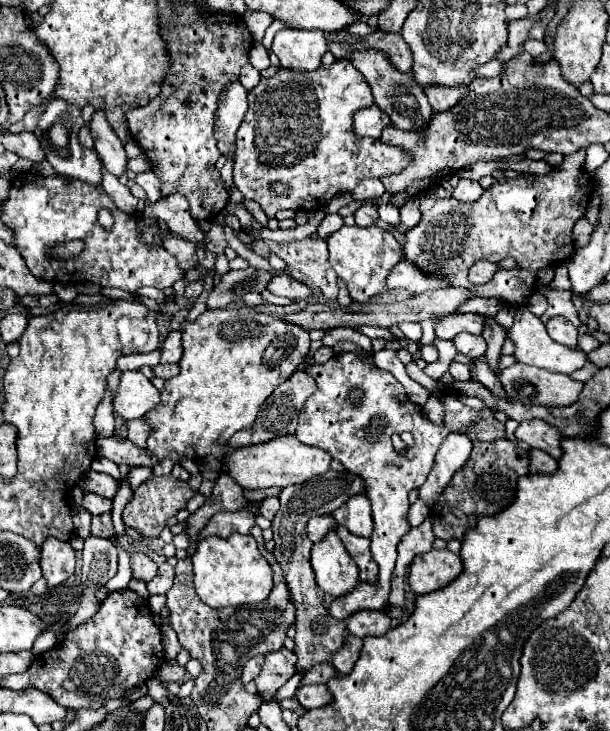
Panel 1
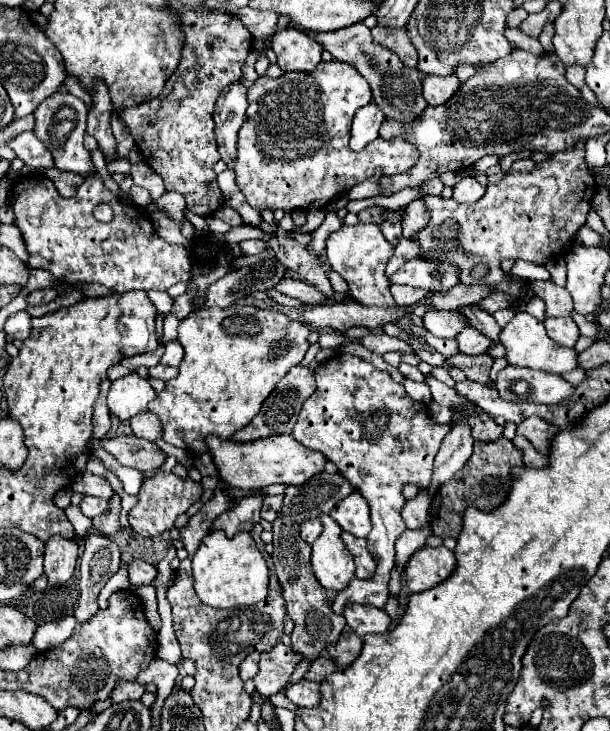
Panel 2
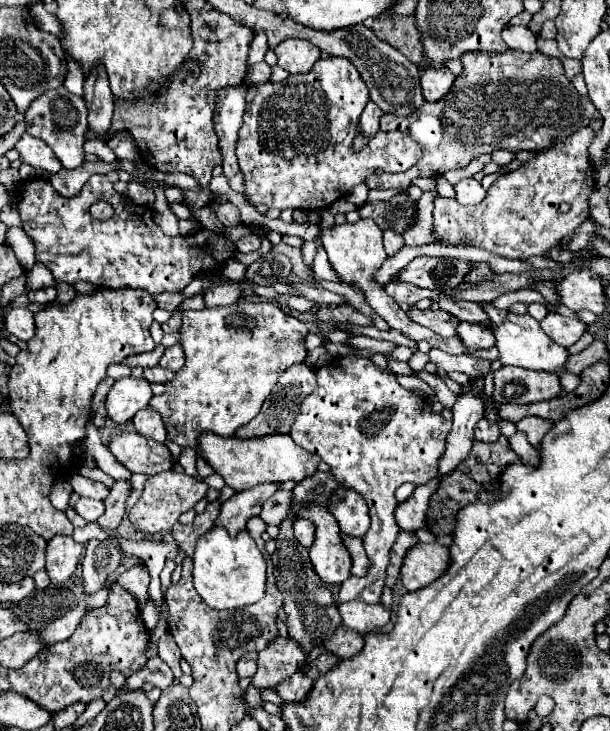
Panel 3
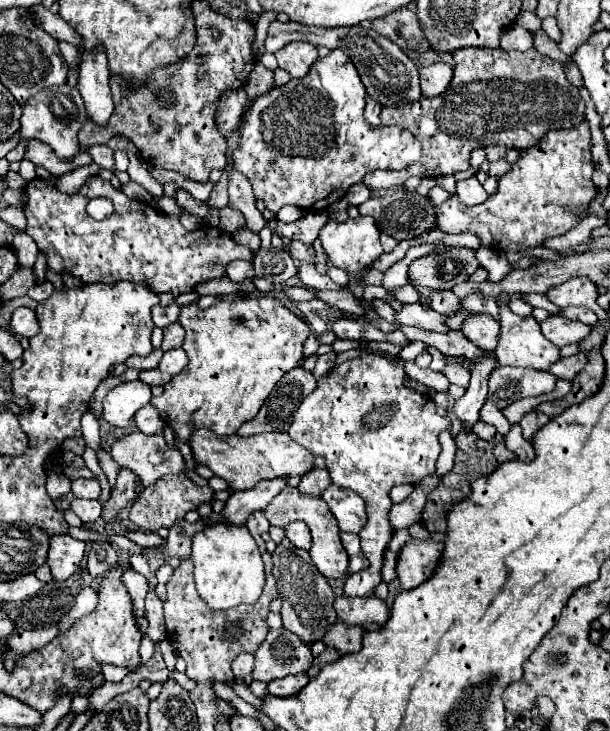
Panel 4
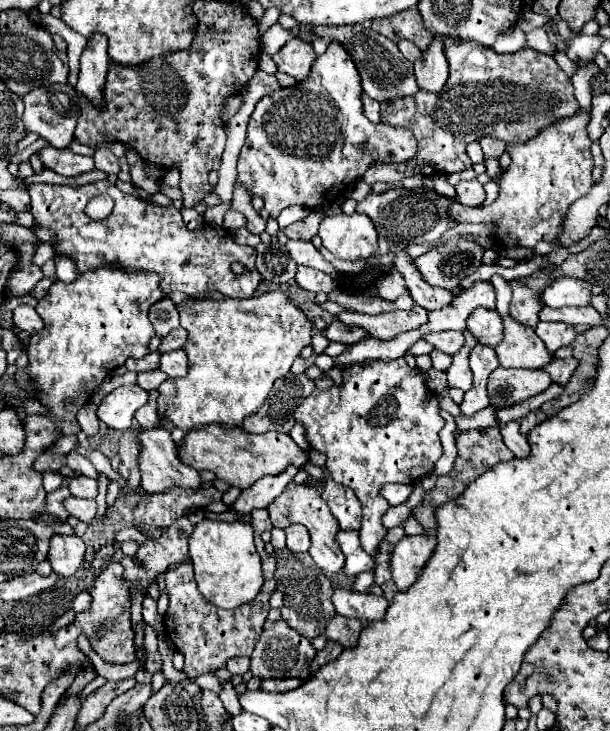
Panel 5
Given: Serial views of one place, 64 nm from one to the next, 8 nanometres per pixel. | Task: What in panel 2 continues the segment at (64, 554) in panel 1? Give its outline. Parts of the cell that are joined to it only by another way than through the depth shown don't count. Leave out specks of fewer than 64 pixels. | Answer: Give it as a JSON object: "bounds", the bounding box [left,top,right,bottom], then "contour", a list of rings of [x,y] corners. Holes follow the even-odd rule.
{"bounds":[44,536,78,586],"contour":[[[52,536],[44,550],[44,574],[50,586],[60,586],[72,578],[78,560],[78,546],[74,540]]]}

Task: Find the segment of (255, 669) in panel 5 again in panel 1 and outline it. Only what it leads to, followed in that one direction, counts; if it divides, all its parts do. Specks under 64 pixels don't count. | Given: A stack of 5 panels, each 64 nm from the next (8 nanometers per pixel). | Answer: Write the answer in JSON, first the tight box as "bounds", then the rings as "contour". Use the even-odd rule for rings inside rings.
{"bounds":[254,648,296,700],"contour":[[[282,648],[278,652],[266,654],[264,658],[266,658],[266,662],[262,666],[262,672],[258,674],[258,678],[254,682],[258,688],[258,696],[262,700],[272,700],[274,692],[294,676],[296,654]]]}

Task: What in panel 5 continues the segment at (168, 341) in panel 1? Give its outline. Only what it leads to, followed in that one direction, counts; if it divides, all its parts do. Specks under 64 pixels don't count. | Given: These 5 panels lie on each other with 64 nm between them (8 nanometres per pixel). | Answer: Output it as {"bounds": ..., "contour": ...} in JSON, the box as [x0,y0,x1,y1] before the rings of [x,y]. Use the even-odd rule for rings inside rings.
{"bounds":[160,350,188,378],"contour":[[[174,350],[174,352],[166,352],[160,358],[160,370],[164,374],[168,374],[170,378],[174,376],[184,376],[188,372],[188,360],[186,360],[186,352],[184,350]]]}

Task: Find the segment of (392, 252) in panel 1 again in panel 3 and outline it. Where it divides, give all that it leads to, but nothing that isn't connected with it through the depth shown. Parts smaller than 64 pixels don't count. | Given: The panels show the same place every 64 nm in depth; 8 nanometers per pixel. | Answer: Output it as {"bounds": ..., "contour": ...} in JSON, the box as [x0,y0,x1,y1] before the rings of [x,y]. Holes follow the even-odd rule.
{"bounds":[322,218,500,360],"contour":[[[372,218],[358,220],[356,224],[348,224],[348,222],[336,224],[332,230],[326,230],[326,232],[322,232],[322,234],[324,234],[324,236],[322,236],[324,250],[328,252],[328,260],[330,260],[332,268],[336,270],[336,274],[338,274],[346,284],[350,284],[352,288],[360,290],[360,292],[366,296],[366,302],[370,304],[370,308],[372,308],[378,316],[382,316],[382,318],[390,324],[390,328],[396,328],[396,330],[404,332],[404,334],[406,334],[408,338],[412,338],[412,340],[426,340],[430,346],[440,348],[440,350],[448,352],[448,354],[470,354],[470,356],[486,358],[486,360],[496,360],[496,358],[500,356],[500,352],[498,352],[496,346],[492,346],[492,348],[488,348],[488,350],[468,352],[468,350],[462,346],[462,342],[460,342],[458,336],[454,336],[454,338],[440,338],[440,336],[436,336],[432,330],[428,330],[428,328],[424,328],[424,326],[420,326],[420,324],[412,324],[412,320],[408,320],[408,314],[402,312],[402,308],[386,294],[384,284],[376,282],[376,278],[374,278],[376,272],[380,270],[380,266],[384,264],[384,260],[388,258],[388,254],[386,254],[384,244],[382,244],[382,230],[376,226],[376,222],[374,222]]]}

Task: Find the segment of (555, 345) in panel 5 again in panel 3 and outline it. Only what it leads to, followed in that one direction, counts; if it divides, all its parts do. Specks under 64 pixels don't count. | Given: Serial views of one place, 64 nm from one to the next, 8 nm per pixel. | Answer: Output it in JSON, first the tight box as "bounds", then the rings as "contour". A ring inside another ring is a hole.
{"bounds":[540,312,586,346],"contour":[[[550,312],[542,322],[540,322],[542,330],[560,346],[572,346],[578,342],[578,338],[586,332],[586,324],[582,324],[580,320],[572,320],[566,318],[562,314],[554,314]]]}

